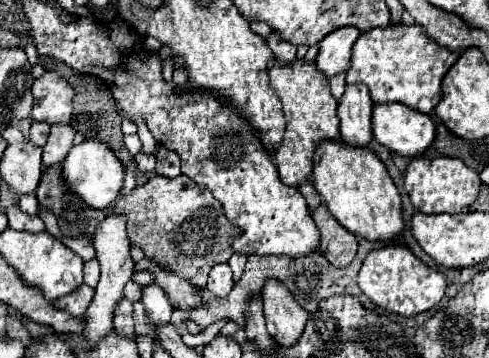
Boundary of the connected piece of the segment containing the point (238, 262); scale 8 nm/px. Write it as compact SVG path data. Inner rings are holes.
M233 254L233 256L229 259L229 266L232 269L233 276L235 276L235 280L239 280L239 276L243 274L243 268L245 268L245 260L247 260L247 256L243 256L243 254Z

